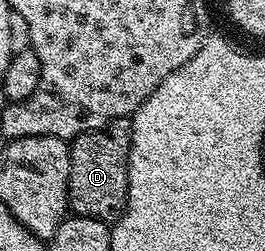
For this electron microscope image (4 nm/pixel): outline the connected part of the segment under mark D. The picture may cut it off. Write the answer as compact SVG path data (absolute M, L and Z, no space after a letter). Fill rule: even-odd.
M113 119L112 122L102 127L99 131L85 131L82 135L77 135L70 143L70 180L68 181L68 189L70 197L68 207L73 214L83 215L84 217L92 217L107 225L113 225L118 222L118 218L126 211L126 194L128 193L128 169L130 168L130 119Z

